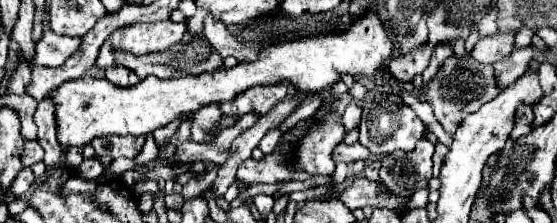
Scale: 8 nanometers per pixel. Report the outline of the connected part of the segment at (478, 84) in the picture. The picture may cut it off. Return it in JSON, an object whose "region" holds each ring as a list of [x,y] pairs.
{"region":[[[464,54],[458,62],[452,60],[452,66],[450,66],[450,62],[446,60],[446,62],[440,66],[440,70],[436,72],[436,76],[428,82],[428,86],[416,90],[418,100],[420,100],[420,102],[428,102],[428,104],[432,106],[436,120],[444,126],[444,130],[446,130],[448,134],[454,134],[456,128],[460,126],[460,122],[462,122],[468,114],[476,112],[482,104],[486,104],[486,102],[490,102],[494,96],[498,96],[498,86],[496,86],[496,80],[494,80],[494,72],[490,74],[488,68],[486,68],[484,74],[482,74],[482,70],[480,70],[482,66],[484,66],[484,64],[474,62],[474,58],[470,58],[470,54]]]}

